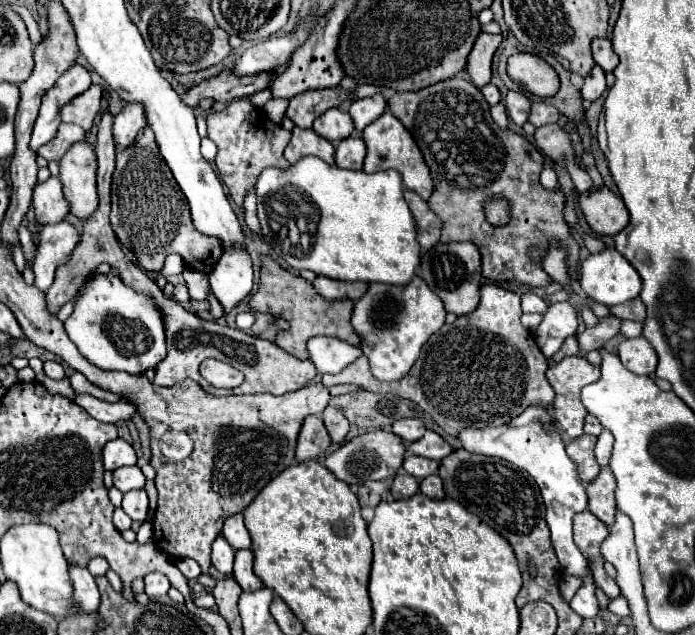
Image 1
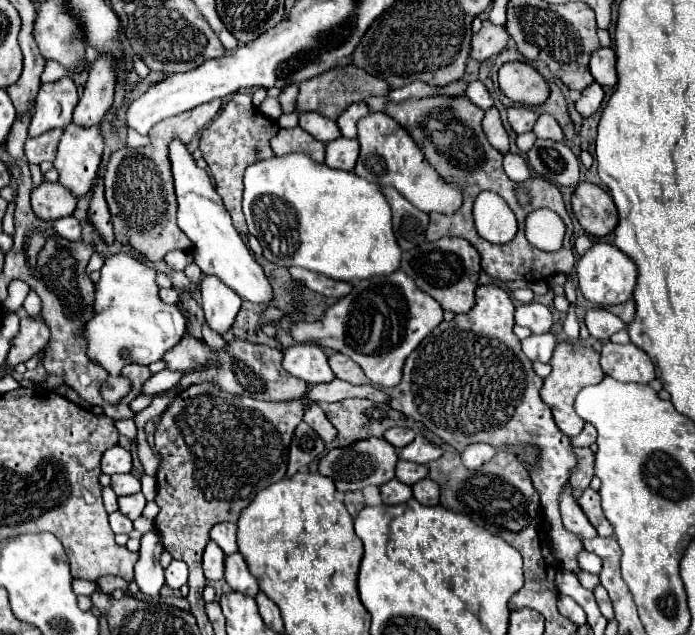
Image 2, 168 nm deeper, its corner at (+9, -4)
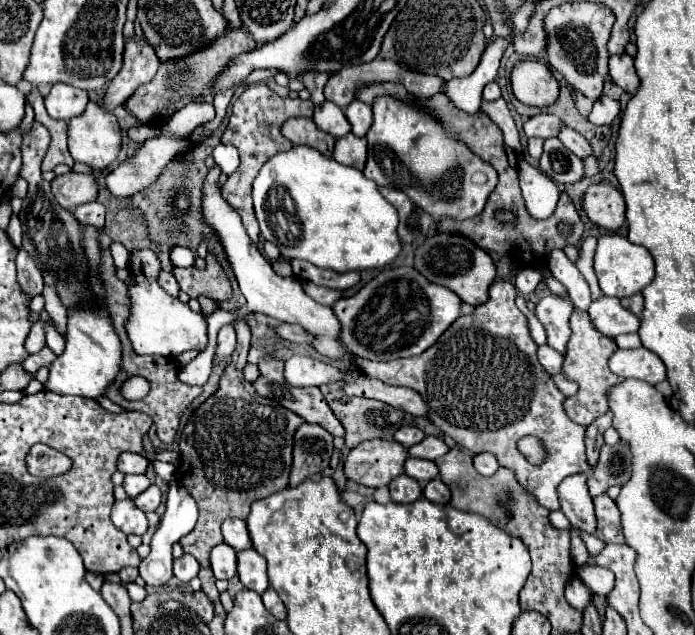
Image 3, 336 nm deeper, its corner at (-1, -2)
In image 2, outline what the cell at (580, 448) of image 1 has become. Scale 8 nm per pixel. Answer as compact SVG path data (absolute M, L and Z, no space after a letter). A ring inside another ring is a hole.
M572 447L578 463L570 473L568 485L572 487L572 495L578 499L586 487L590 487L590 481L594 477L594 453L588 447Z

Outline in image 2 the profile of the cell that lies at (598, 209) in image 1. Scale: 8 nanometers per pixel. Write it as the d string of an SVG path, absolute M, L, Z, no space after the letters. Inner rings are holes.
M588 181L578 183L572 193L572 213L590 237L606 237L618 225L618 213L612 197Z

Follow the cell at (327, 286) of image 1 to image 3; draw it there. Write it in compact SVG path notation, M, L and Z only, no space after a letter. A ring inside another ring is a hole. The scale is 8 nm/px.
M292 259L290 261L292 269L294 269L294 277L298 281L310 281L314 285L322 285L322 287L330 287L330 289L350 289L360 281L360 273L356 271L348 271L348 273L336 273L336 271L328 271L328 269L320 269L308 261L300 261L300 259Z

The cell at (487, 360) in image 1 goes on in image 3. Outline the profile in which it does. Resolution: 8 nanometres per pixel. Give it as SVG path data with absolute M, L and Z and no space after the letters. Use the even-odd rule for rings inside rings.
M494 281L492 287L490 287L490 299L488 299L484 305L478 305L472 315L468 315L468 317L462 315L460 319L456 319L456 323L452 323L452 327L450 327L428 351L424 351L424 355L412 357L412 359L394 359L394 361L386 361L386 363L368 361L368 359L356 359L356 365L360 367L362 373L366 373L366 375L370 375L370 377L374 377L374 379L380 379L382 383L402 385L402 387L410 387L410 389L418 391L418 393L424 397L424 401L426 401L426 405L428 405L430 421L432 421L436 427L440 427L446 435L450 435L458 445L462 445L462 447L468 449L470 453L476 453L476 455L478 455L478 453L492 453L492 455L496 455L498 463L500 463L502 467L514 471L518 483L520 483L542 507L546 507L546 509L560 509L558 493L556 493L558 483L560 483L562 479L566 479L568 475L574 475L574 473L580 473L580 471L588 471L586 449L584 449L584 433L586 433L586 427L574 423L574 421L566 415L566 411L564 411L564 401L566 401L566 397L556 389L552 377L548 379L548 373L540 367L540 363L538 363L538 359L536 359L536 349L538 349L538 345L536 345L536 343L532 341L532 337L530 337L530 329L528 329L528 319L526 319L526 315L524 315L524 313L516 307L516 303L514 303L516 295L518 295L518 291L516 291L516 287L514 287L510 281ZM524 435L536 435L538 439L542 439L542 443L544 443L544 447L546 447L546 451L548 451L548 459L546 459L546 463L542 463L542 467L530 465L530 463L524 459L524 455L516 449L518 439L524 437Z

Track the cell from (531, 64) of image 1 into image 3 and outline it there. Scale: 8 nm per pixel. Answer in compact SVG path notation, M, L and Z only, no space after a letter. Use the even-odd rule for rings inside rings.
M520 61L510 79L516 99L524 105L548 107L558 99L558 81L540 61Z

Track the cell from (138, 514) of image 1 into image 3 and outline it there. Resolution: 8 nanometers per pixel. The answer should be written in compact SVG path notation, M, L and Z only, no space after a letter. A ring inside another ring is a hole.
M150 485L144 493L140 493L140 495L134 499L134 503L136 503L144 513L156 511L162 501L164 501L164 495L162 495L162 491L160 491L158 485Z

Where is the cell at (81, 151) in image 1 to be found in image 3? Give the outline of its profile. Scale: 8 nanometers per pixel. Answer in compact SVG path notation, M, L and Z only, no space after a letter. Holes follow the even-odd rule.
M90 101L82 115L68 121L70 155L76 161L82 161L82 163L94 167L96 171L102 171L102 169L106 169L106 165L112 165L116 161L118 151L120 151L120 141L122 141L122 135L120 135L120 127L118 127L116 117L110 111L102 109L100 103L96 103L96 101Z

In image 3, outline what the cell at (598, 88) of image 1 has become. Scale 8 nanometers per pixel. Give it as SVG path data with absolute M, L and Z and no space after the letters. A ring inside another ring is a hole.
M600 97L596 103L594 103L594 109L590 113L590 121L594 125L612 125L612 121L618 117L620 113L620 103L612 97Z

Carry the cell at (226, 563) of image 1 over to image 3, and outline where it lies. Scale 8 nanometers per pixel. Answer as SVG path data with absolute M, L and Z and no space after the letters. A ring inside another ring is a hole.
M220 543L212 549L210 563L216 579L232 579L236 575L236 551L226 543Z

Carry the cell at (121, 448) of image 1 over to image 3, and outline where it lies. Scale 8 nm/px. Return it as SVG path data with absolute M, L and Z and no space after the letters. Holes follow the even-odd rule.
M122 453L118 459L118 471L122 473L146 473L148 469L148 459L140 453Z

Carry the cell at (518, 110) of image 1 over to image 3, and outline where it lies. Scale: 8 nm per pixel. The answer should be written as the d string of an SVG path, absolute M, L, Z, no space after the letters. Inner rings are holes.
M540 113L540 115L530 117L528 121L524 121L526 137L550 139L550 137L558 137L560 129L562 129L562 121L556 119L554 115L548 115L548 113Z

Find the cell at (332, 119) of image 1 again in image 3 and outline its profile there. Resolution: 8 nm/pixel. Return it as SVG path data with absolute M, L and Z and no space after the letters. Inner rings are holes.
M324 101L322 105L318 105L314 109L314 123L322 131L334 135L336 139L350 133L350 123L348 123L344 111L340 107L336 107L334 103L330 103L330 101Z

